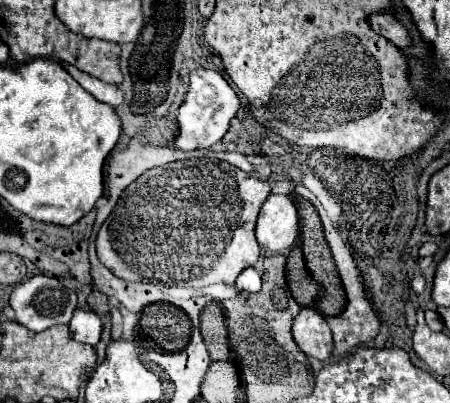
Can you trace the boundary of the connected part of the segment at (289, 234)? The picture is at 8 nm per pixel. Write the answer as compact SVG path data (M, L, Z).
M270 195L258 215L256 239L264 251L284 253L298 237L298 211L288 195Z

